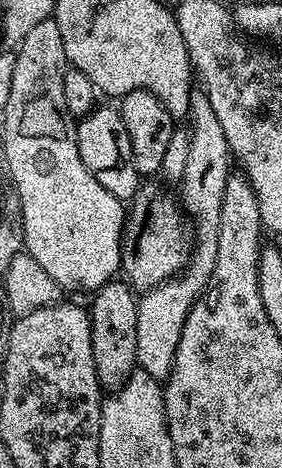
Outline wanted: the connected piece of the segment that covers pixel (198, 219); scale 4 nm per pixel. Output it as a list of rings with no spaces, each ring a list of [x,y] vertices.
[[[195,91],[191,94],[190,119],[191,138],[189,139],[189,155],[185,159],[185,171],[181,182],[181,188],[183,188],[181,208],[193,226],[191,259],[187,262],[187,268],[182,273],[172,277],[169,281],[163,281],[157,287],[146,290],[138,298],[137,365],[138,368],[144,369],[149,375],[153,375],[155,380],[160,383],[166,382],[167,378],[171,376],[171,368],[177,355],[177,345],[181,343],[183,324],[192,307],[199,300],[203,290],[206,289],[209,279],[213,275],[213,267],[217,263],[217,235],[219,234],[219,220],[221,219],[221,203],[223,202],[227,178],[231,169],[229,161],[231,157],[233,159],[233,151],[227,146],[225,131],[221,131],[221,123],[217,123],[217,111],[213,111],[213,107],[209,107],[209,99],[202,91]]]

